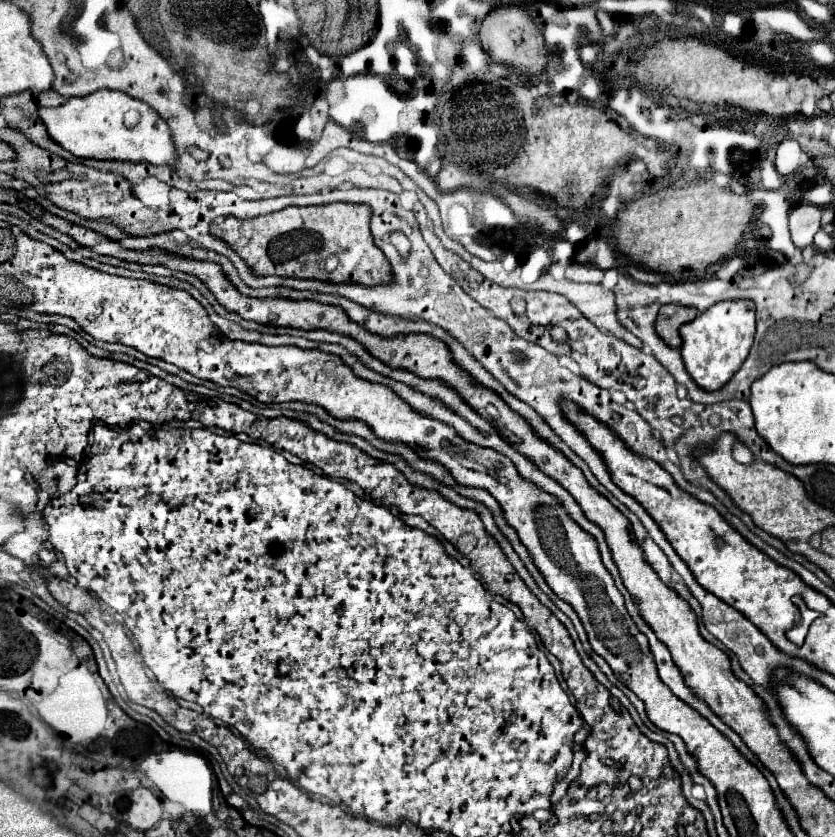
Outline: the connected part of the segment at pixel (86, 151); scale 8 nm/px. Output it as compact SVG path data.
M98 90L86 98L68 98L64 106L42 108L40 118L52 140L78 158L146 162L152 166L170 166L178 160L168 124L144 102L124 92Z

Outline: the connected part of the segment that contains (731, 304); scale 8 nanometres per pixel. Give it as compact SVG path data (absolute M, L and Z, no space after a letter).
M726 300L710 306L706 312L696 316L690 324L684 324L680 328L682 360L686 364L688 374L700 388L708 392L722 388L742 366L744 358L750 352L756 332L754 310L756 306L750 300Z

